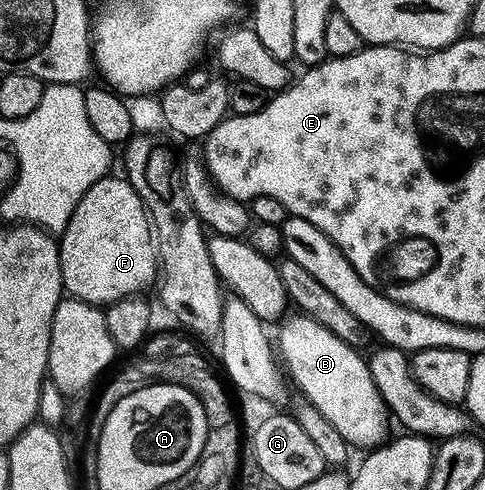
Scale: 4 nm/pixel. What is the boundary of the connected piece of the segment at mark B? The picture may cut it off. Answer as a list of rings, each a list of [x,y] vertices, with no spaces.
[[[308,316],[299,317],[286,317],[280,323],[281,331],[275,334],[275,346],[288,377],[297,381],[298,388],[309,397],[308,405],[326,417],[350,447],[382,445],[387,438],[385,433],[389,430],[391,415],[375,388],[368,361],[323,324]]]

